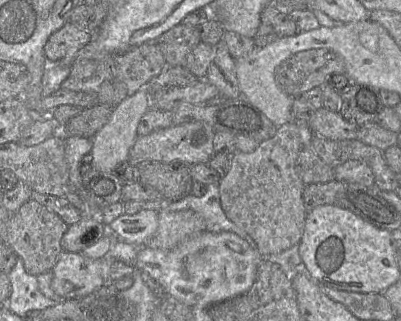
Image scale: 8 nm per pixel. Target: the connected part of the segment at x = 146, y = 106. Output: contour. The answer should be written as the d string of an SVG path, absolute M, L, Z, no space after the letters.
M147 88L139 89L113 108L109 121L92 138L90 166L100 172L113 172L121 163L129 160L129 152L138 138L137 127L143 115L151 108Z

